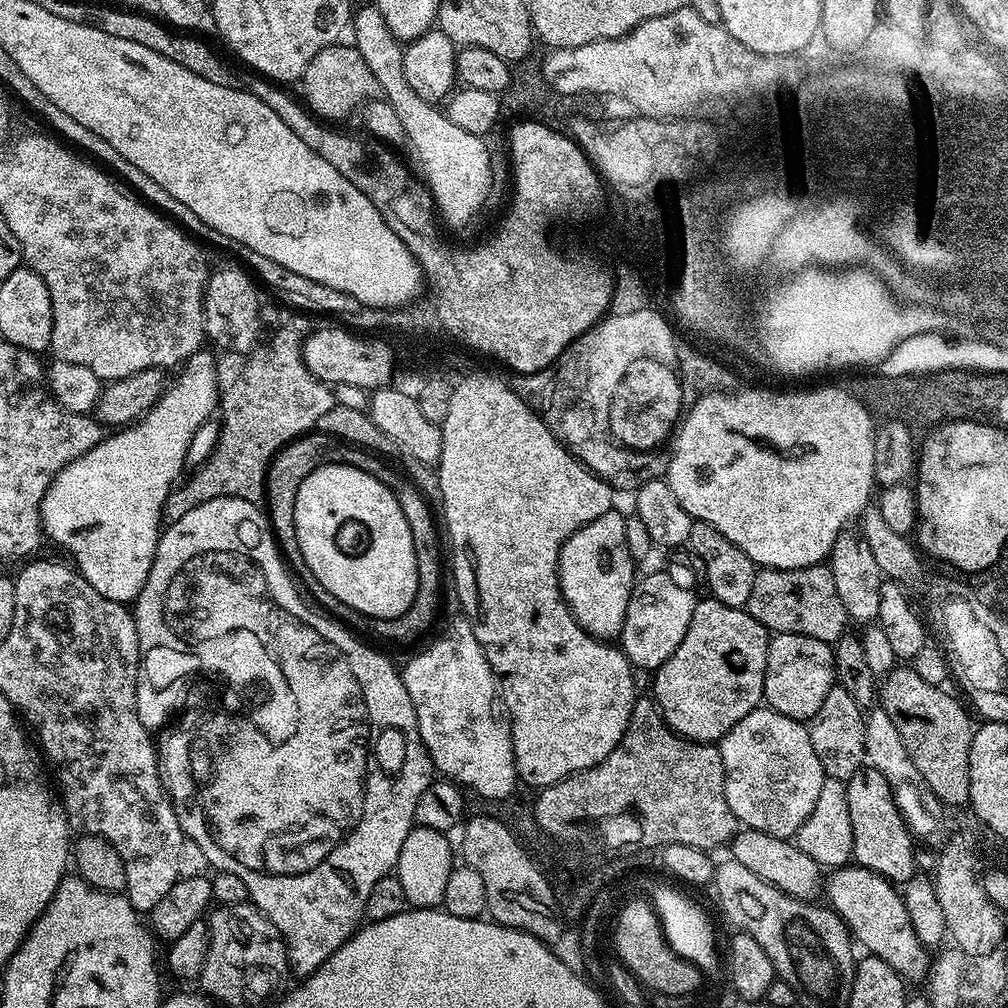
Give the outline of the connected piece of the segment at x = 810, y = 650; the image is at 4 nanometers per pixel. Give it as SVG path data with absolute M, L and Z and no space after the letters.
M782 632L768 642L764 700L767 707L801 722L818 714L826 694L834 687L834 648L818 638Z

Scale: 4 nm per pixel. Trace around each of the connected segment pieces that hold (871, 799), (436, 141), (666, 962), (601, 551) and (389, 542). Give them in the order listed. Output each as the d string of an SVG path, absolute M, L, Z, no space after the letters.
M869 766L860 767L846 783L848 785L846 802L850 802L850 830L854 834L852 860L859 864L861 868L870 870L874 874L892 881L897 886L903 886L909 878L917 875L916 852L912 849L914 837L904 824L902 814L898 812L890 783L878 770Z
M368 2L355 9L350 20L350 36L354 39L354 47L362 54L370 74L376 79L376 87L382 93L383 99L388 101L390 106L394 106L394 114L402 121L402 130L407 147L412 147L416 151L416 160L420 163L420 168L424 171L424 180L428 183L428 188L432 191L432 196L436 199L435 207L438 209L438 216L445 220L452 228L464 228L467 224L472 224L480 216L480 211L484 208L484 203L492 196L492 160L488 157L488 148L481 137L470 134L462 130L462 126L454 126L450 118L439 107L433 106L429 101L423 100L414 90L410 90L410 82L406 82L404 73L404 48L398 43L395 36L386 26L386 20L377 10L375 3Z
M631 904L625 910L616 940L616 949L621 958L628 960L628 964L632 964L632 968L636 968L636 972L649 983L656 984L656 988L664 988L664 992L688 992L692 984L702 984L700 969L690 961L682 959L668 945L668 940L660 930L660 921L654 918L652 912L648 912L645 904Z
M616 511L602 514L602 518L583 524L560 551L560 593L584 631L604 642L619 637L624 628L634 577L637 575L637 565L627 545L625 519Z
M321 464L298 486L293 516L308 572L339 602L373 621L398 618L412 605L418 590L418 553L398 498L381 480L349 464Z

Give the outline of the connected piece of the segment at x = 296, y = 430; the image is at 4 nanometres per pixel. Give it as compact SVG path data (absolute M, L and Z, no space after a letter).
M286 324L271 333L272 341L265 348L257 347L247 357L240 384L229 388L227 385L222 396L224 425L220 428L220 441L200 473L169 493L163 510L169 521L182 518L200 501L219 496L237 496L251 504L263 505L265 477L273 456L296 437L311 433L319 419L337 404L333 389L312 374L304 361L306 329L300 324Z

